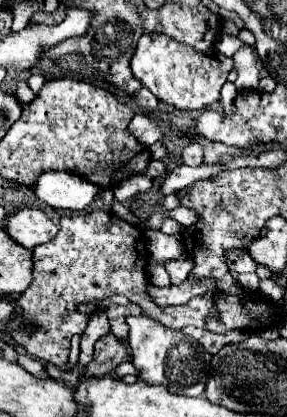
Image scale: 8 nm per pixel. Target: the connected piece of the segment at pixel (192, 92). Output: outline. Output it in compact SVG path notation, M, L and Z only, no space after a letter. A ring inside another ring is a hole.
M143 34L131 58L131 72L157 100L171 104L179 110L203 110L219 100L219 90L233 68L233 60L221 54L203 54L195 48L167 36Z

